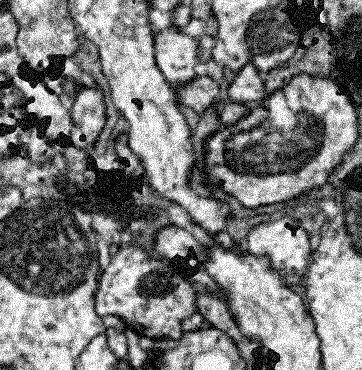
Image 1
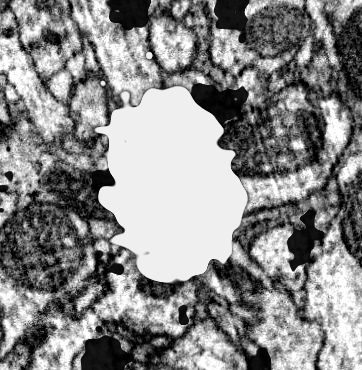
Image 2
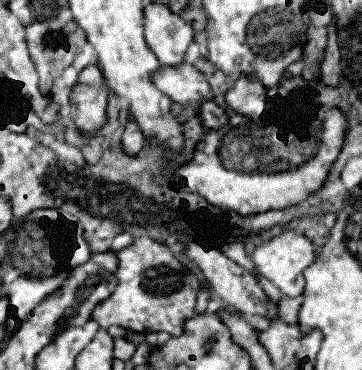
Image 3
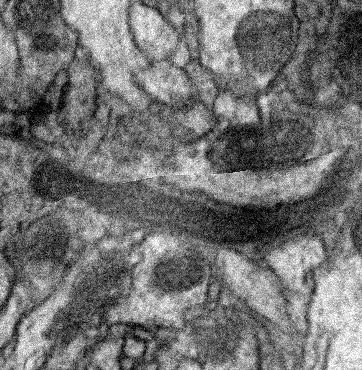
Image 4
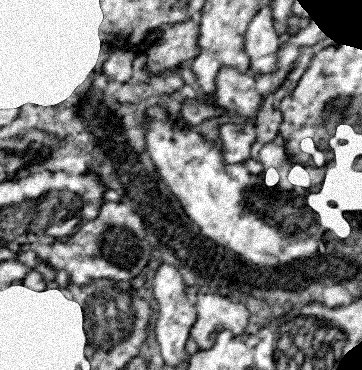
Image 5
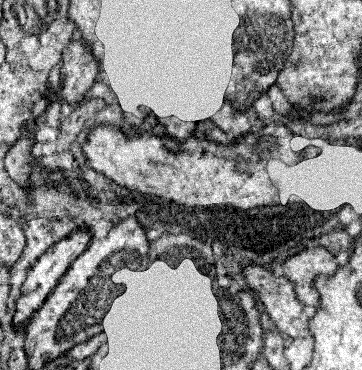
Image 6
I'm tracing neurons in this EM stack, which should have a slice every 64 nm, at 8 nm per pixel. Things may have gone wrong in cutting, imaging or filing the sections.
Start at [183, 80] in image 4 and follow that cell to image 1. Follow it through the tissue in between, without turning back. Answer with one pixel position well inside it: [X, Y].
[202, 94]

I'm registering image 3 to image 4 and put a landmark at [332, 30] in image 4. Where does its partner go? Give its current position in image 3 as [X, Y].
[342, 27]

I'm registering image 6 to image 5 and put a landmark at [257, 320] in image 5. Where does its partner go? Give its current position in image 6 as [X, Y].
[339, 245]

